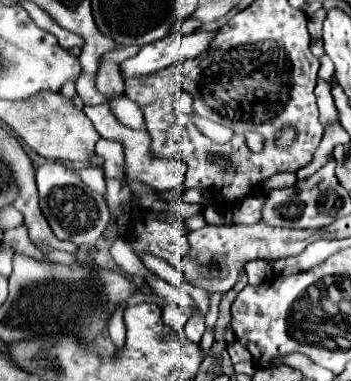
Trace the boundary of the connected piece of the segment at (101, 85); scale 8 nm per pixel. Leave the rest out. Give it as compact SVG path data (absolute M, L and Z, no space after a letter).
M102 63L98 69L98 91L106 93L108 99L122 95L122 75L118 75L116 63Z

